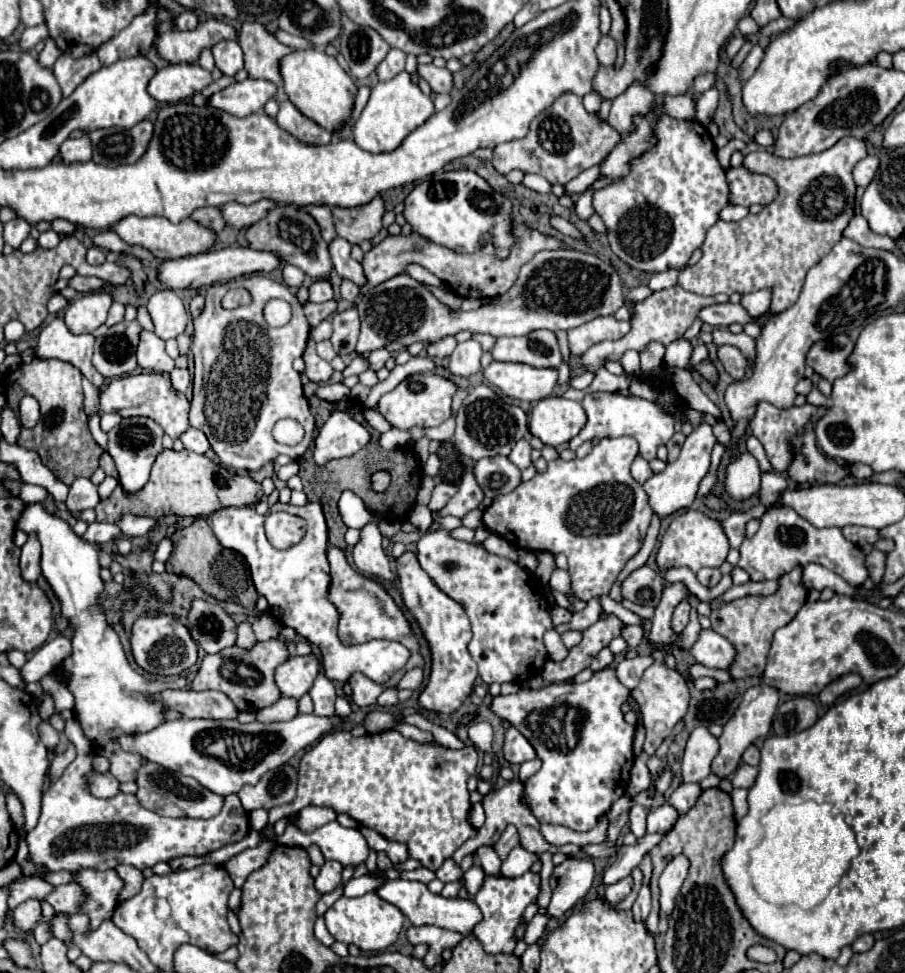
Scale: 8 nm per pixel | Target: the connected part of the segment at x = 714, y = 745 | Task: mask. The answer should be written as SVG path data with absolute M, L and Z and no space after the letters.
M706 726L692 730L684 758L682 758L682 778L684 782L700 782L710 774L710 762L718 752L718 738L708 732Z

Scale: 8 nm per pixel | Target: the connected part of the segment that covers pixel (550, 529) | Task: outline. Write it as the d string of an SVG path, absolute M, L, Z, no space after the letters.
M622 436L602 438L584 458L552 460L544 474L536 474L508 496L498 496L484 510L484 526L516 548L566 554L578 600L608 594L626 562L638 554L652 520L648 494L630 474L636 456L636 440Z

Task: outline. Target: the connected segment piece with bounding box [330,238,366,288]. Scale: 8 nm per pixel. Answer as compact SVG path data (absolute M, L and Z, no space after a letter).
M336 238L332 244L330 244L330 258L332 258L332 264L336 268L336 272L342 276L342 278L348 278L352 280L356 286L366 286L366 276L362 272L362 266L360 262L352 260L350 258L350 242L344 240L344 238Z

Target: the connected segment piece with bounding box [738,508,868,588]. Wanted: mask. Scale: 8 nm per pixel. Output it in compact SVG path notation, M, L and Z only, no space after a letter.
M770 508L760 518L760 528L752 538L746 538L740 546L740 562L738 566L750 574L752 582L776 580L784 572L790 572L796 564L816 562L838 576L842 576L850 586L860 586L868 578L868 570L864 566L862 550L846 540L840 528L814 528L808 520L800 518L790 508Z

